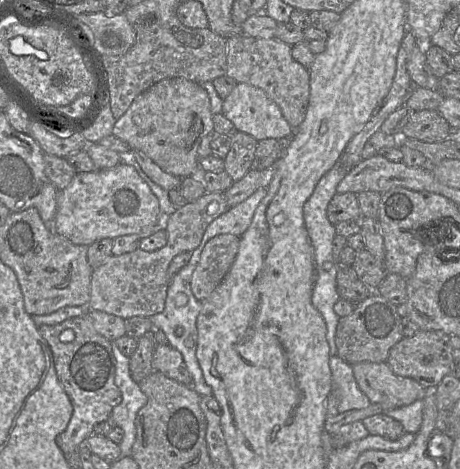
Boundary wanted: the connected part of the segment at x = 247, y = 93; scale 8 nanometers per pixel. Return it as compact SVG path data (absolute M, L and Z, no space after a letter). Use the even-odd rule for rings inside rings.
M237 83L223 100L222 114L238 131L249 134L257 141L270 138L287 141L293 135L294 129L284 118L279 106L262 89L246 83Z

